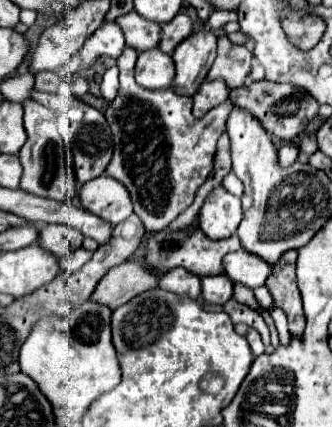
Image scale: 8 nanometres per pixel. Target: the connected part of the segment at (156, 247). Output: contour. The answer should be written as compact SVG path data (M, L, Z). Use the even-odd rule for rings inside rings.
M162 231L162 233L154 233L150 239L148 239L148 253L146 253L146 261L148 261L148 267L152 271L170 271L174 267L184 267L192 273L196 273L198 277L210 277L210 275L226 275L224 273L224 265L222 265L222 259L226 253L230 251L238 251L242 245L240 245L240 239L234 235L234 237L228 237L226 241L214 241L210 237L206 237L202 231L196 231L192 235L182 235L182 233L176 233L176 231Z

